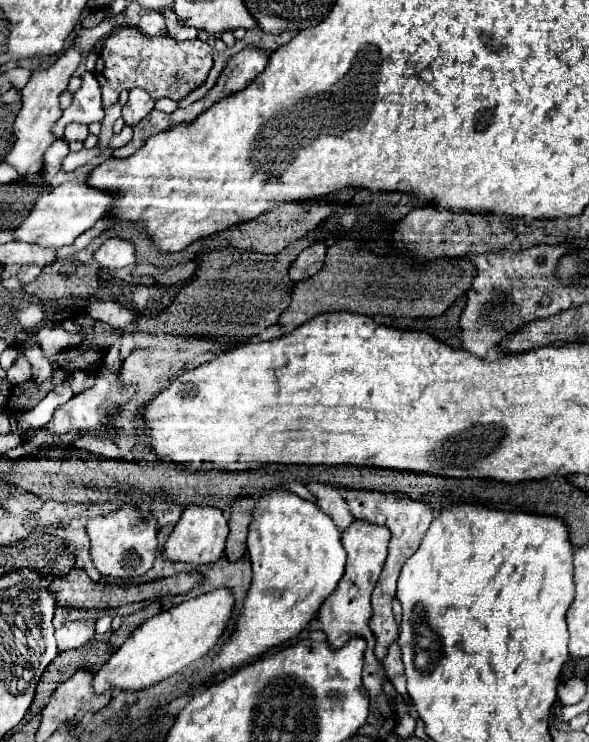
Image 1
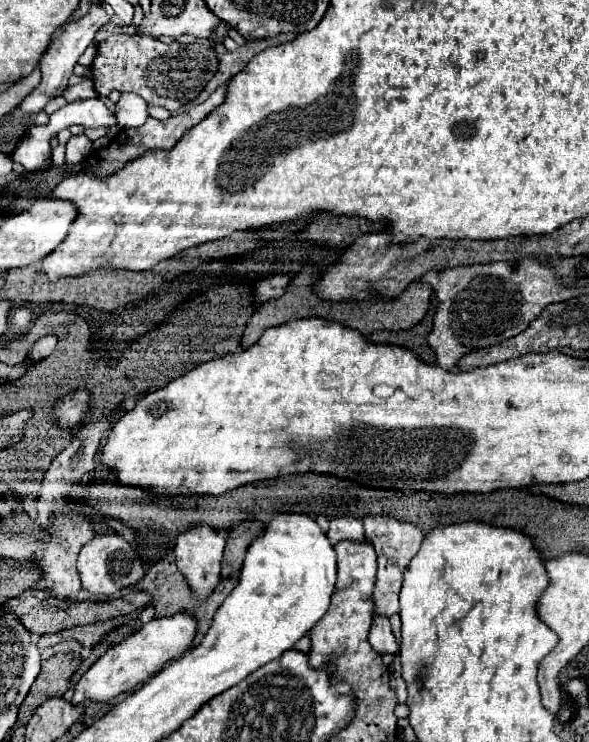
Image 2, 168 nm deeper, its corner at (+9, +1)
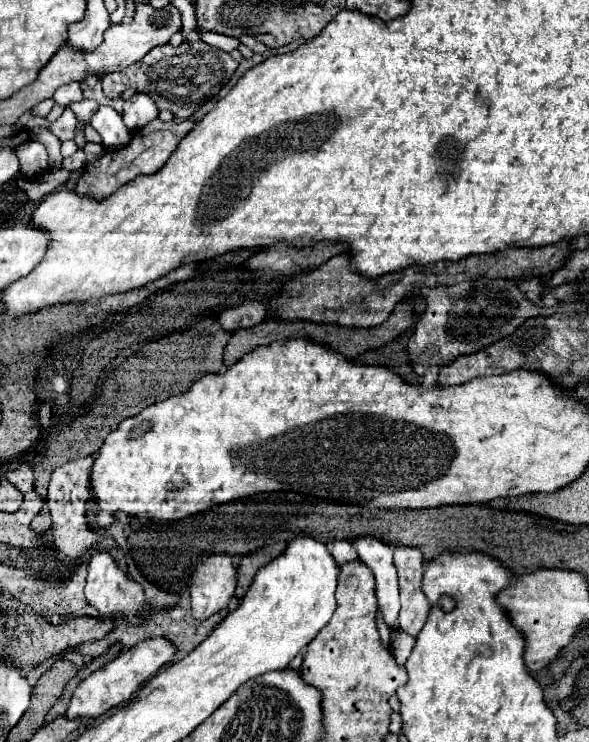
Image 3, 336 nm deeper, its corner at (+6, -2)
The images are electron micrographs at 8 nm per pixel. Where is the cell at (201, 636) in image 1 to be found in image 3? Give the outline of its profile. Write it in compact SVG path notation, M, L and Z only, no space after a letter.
M150 637L150 639L140 641L138 645L122 651L116 659L106 663L102 669L94 671L90 677L86 677L76 687L76 691L72 695L72 701L70 701L70 707L66 711L66 717L68 719L98 717L98 715L106 713L108 709L132 699L132 695L138 691L138 687L144 681L148 681L152 675L156 675L160 667L170 663L174 655L176 655L176 645L166 637Z

